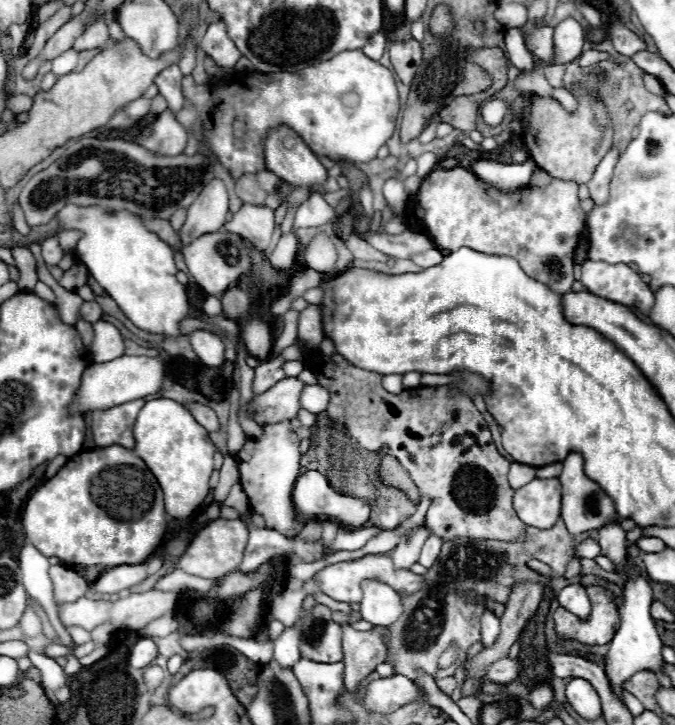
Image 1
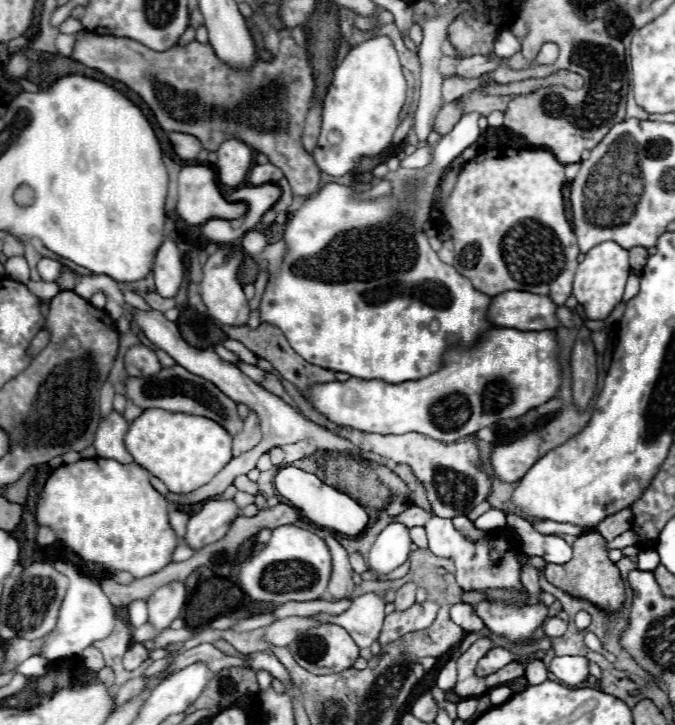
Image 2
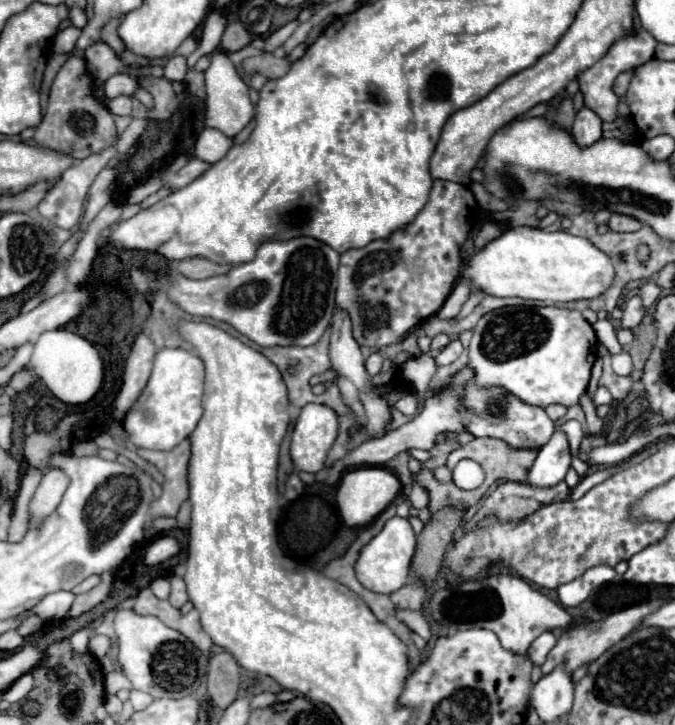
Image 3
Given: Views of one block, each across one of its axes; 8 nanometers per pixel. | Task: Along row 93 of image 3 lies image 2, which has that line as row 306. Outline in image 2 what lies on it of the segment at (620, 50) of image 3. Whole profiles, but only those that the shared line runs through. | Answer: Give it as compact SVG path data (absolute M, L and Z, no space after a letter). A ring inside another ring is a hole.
M602 242L590 252L586 252L586 258L578 264L578 270L574 276L572 296L576 296L588 320L604 320L610 316L614 306L622 300L628 274L630 274L628 252L616 242Z

